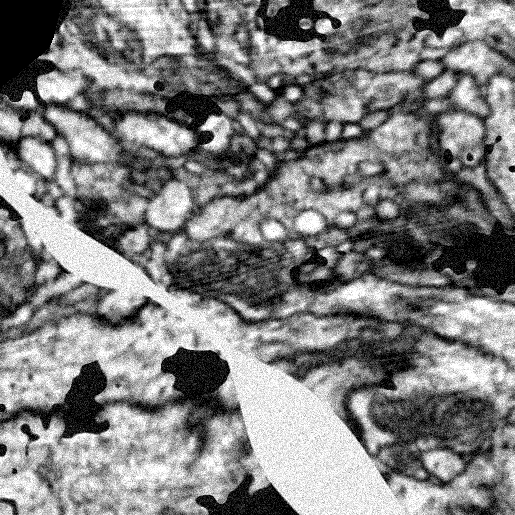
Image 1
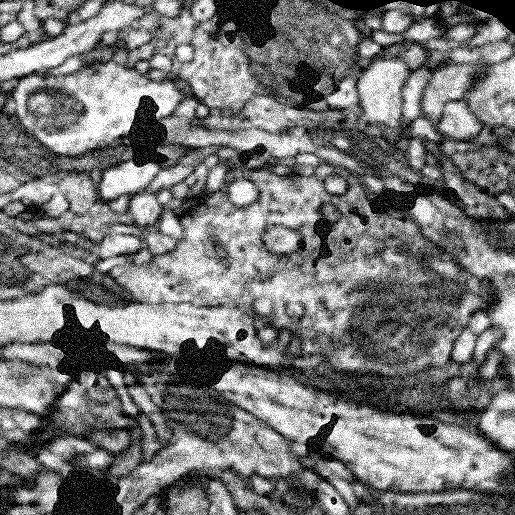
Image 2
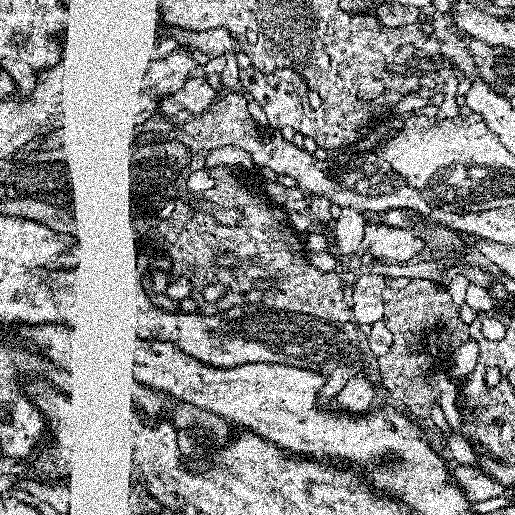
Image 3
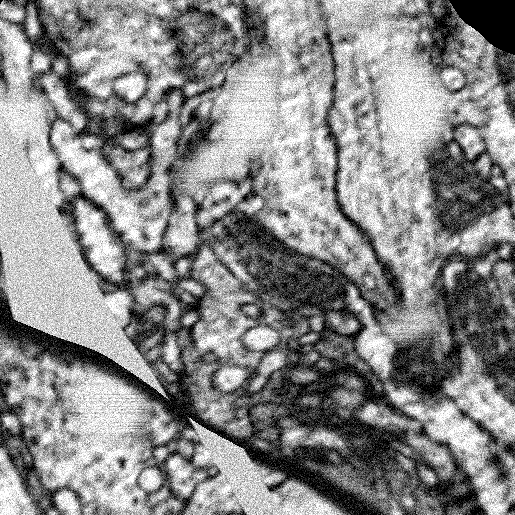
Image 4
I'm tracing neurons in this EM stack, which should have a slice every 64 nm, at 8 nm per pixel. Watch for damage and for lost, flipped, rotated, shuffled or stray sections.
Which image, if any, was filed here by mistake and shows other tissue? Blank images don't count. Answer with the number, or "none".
none

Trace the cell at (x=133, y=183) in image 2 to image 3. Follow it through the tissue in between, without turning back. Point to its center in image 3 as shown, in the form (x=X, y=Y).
(x=381, y=242)

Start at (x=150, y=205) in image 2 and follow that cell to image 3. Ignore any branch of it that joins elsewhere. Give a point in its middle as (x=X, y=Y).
(x=349, y=227)

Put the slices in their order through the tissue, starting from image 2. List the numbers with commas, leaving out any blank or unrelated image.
2, 3, 1, 4

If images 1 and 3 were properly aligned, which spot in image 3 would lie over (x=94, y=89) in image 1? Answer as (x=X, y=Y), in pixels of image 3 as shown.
(x=458, y=233)

